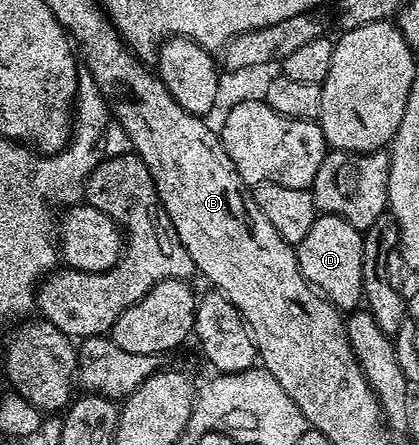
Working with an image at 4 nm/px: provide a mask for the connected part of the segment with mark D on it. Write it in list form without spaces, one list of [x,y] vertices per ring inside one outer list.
[[[320,214],[314,220],[310,232],[295,243],[296,259],[304,279],[316,287],[329,302],[334,303],[341,312],[351,312],[361,305],[364,289],[362,288],[362,252],[364,236],[354,224],[346,224],[333,214]]]

